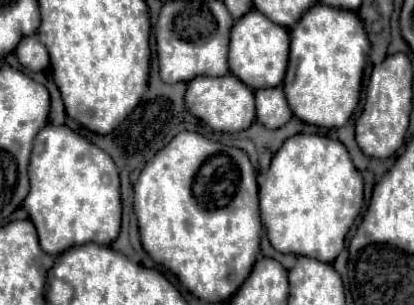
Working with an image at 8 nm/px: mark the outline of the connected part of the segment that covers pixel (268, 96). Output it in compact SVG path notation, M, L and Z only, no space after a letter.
M265 88L255 92L257 98L257 122L265 128L281 128L291 120L291 108L287 106L283 88Z

